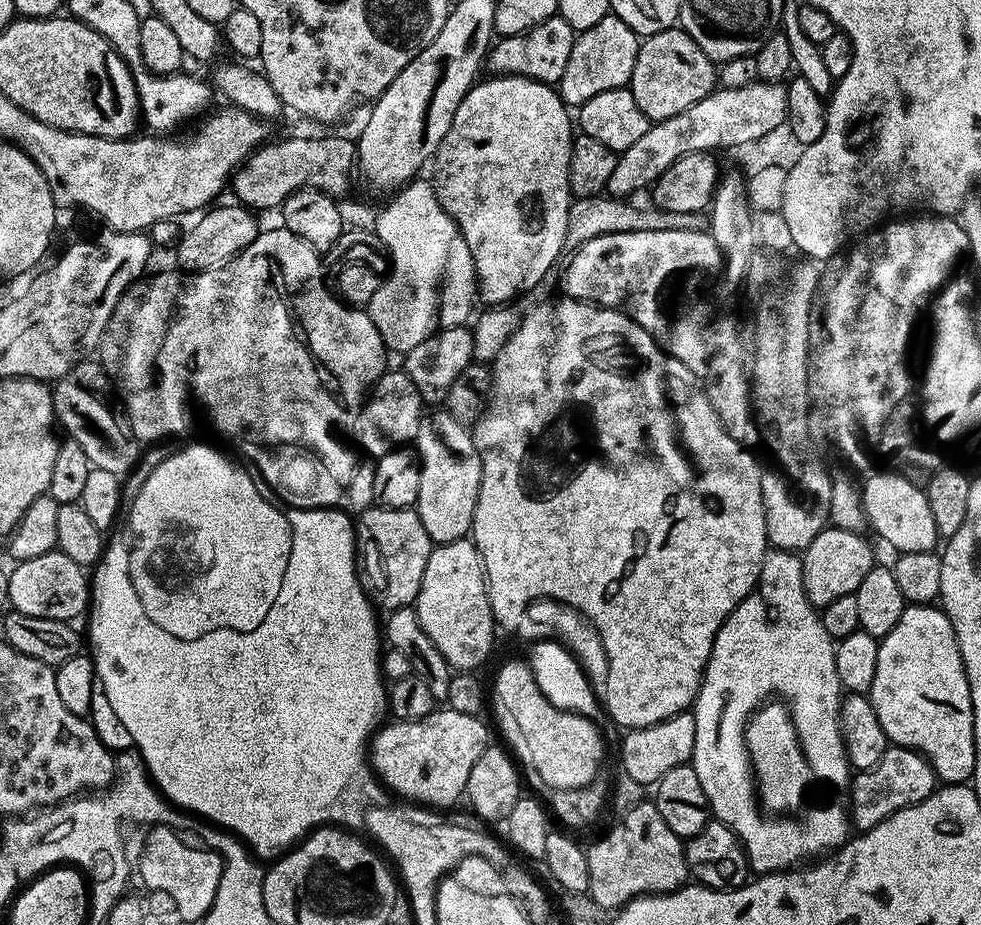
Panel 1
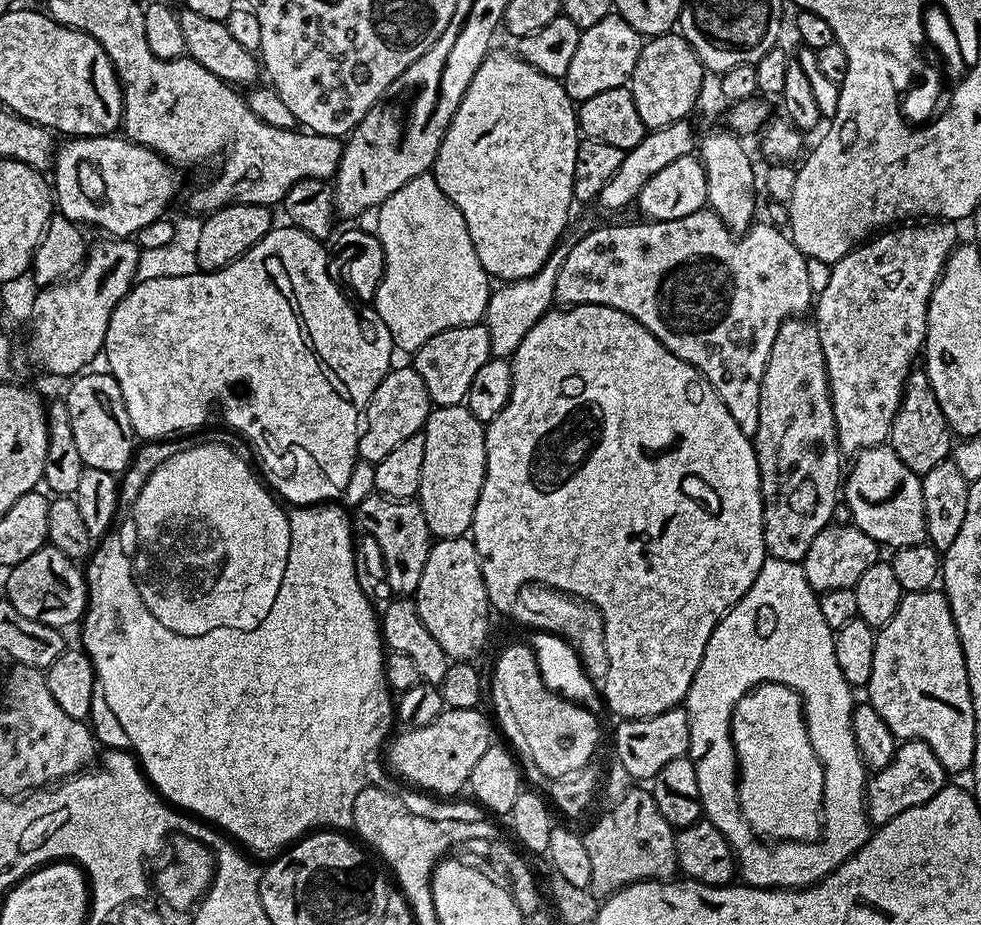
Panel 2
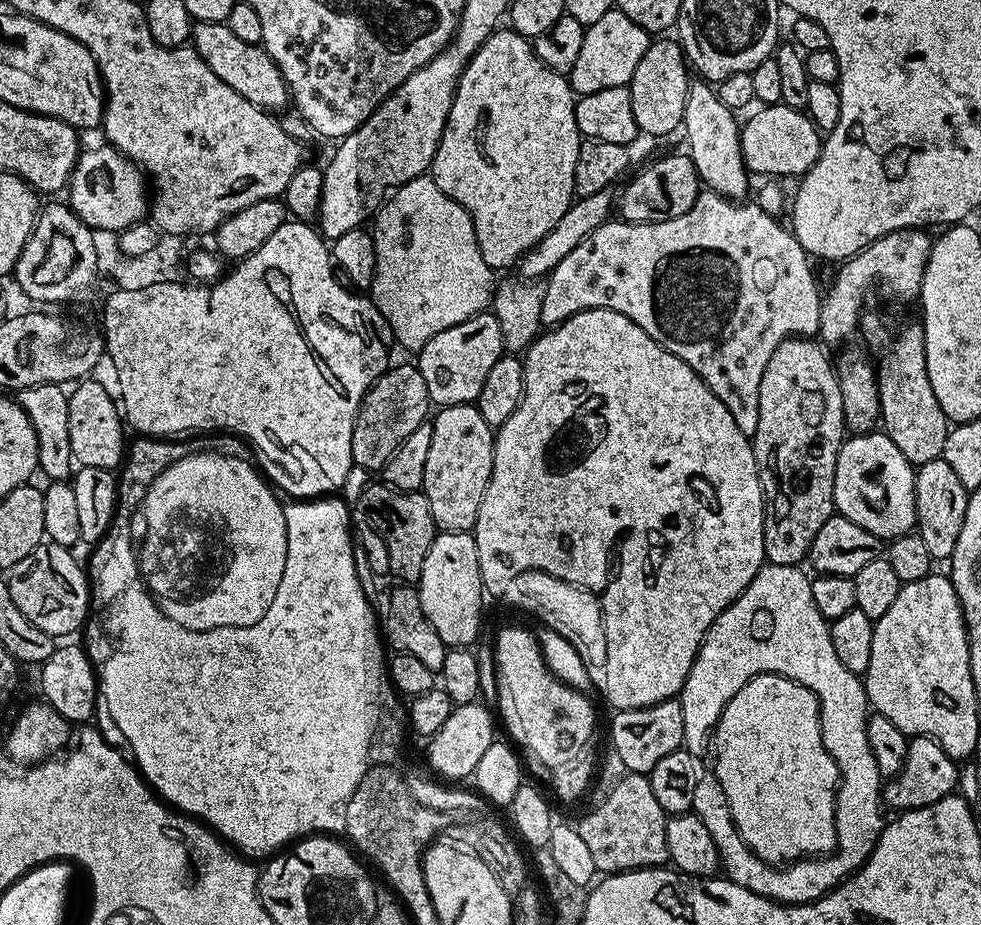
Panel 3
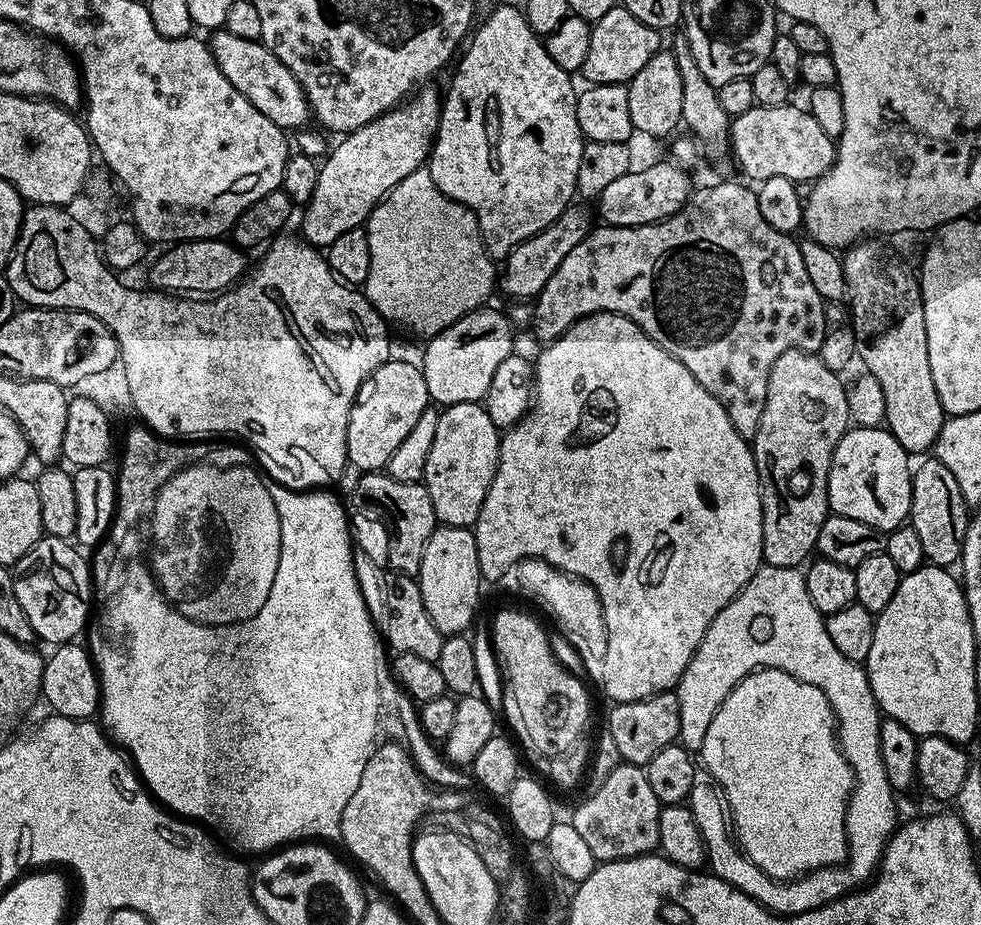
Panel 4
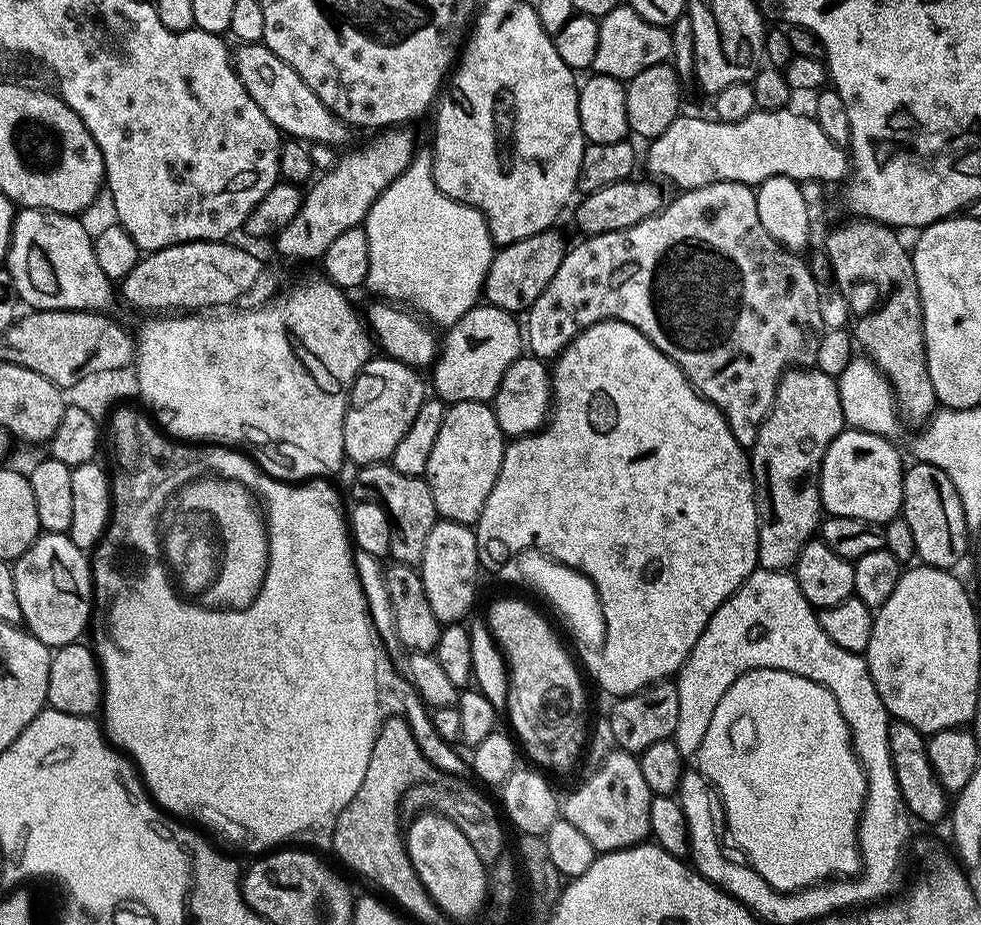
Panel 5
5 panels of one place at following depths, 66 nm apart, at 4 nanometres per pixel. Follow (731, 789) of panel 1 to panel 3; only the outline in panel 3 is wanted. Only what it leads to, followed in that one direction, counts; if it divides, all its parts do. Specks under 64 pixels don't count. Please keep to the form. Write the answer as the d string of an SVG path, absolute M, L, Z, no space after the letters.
M770 563L758 570L750 586L710 626L678 697L686 726L684 747L699 757L713 743L722 710L726 710L730 698L750 678L767 672L785 676L806 686L818 698L822 742L840 771L840 787L836 789L836 847L831 854L810 856L795 861L793 866L775 868L758 858L740 836L728 798L718 782L701 782L698 790L694 790L692 811L702 818L714 838L714 846L718 846L723 875L779 904L809 904L849 880L870 858L886 823L882 777L874 750L870 750L870 738L866 738L870 705L864 681L838 662L834 642L830 642L829 621L814 606L812 580L804 570L794 564Z

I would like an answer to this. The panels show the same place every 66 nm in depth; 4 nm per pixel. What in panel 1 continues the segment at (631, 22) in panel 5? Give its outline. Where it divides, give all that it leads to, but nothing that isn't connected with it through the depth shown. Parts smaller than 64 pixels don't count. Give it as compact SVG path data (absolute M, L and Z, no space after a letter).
M607 15L585 32L579 33L574 42L574 50L570 50L570 62L566 62L566 71L562 74L558 91L564 103L579 106L590 102L594 94L602 94L602 90L627 88L631 85L634 74L634 62L638 58L641 37L622 18Z

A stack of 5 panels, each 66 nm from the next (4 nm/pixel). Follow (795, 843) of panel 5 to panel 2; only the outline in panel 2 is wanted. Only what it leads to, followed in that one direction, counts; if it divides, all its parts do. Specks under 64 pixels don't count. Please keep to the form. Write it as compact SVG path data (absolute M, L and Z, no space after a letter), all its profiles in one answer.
M781 684L751 688L732 712L732 745L738 765L740 813L757 837L769 842L821 839L824 767L810 746L800 695Z

